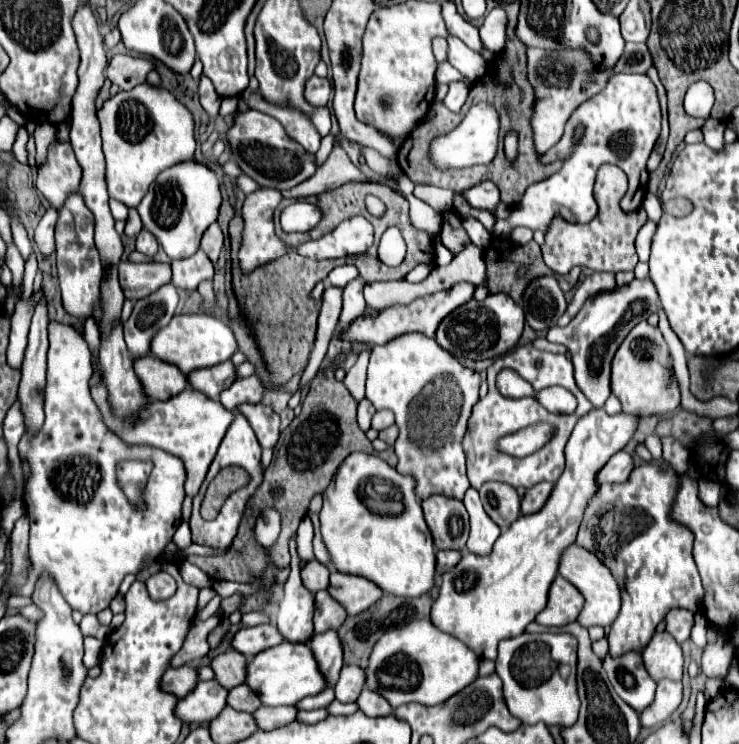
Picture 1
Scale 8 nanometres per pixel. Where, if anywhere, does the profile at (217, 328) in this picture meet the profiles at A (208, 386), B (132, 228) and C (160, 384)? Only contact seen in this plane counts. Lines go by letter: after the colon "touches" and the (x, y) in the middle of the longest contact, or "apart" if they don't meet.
A: touches (208, 366)
B: apart
C: touches (167, 362)

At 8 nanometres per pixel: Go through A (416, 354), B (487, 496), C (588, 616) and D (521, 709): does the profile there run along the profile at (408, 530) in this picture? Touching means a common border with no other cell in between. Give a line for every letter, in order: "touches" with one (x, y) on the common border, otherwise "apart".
A: touches (413, 478)
B: apart
C: apart
D: apart

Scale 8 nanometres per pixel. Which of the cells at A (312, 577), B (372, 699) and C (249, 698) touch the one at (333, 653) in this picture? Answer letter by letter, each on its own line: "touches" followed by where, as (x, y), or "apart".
A: apart
B: apart
C: apart

